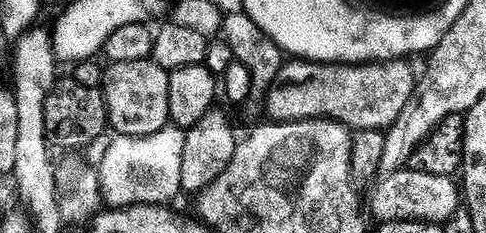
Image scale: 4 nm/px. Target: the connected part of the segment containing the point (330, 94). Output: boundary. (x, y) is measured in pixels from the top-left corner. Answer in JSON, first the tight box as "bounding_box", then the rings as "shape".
{"bounding_box":[280,61,414,132],"shape":[[[290,61],[282,68],[281,76],[289,83],[294,83],[296,89],[284,89],[280,84],[280,93],[296,93],[296,105],[304,109],[304,113],[312,113],[312,103],[324,103],[332,105],[340,117],[344,117],[340,125],[345,121],[352,121],[352,129],[355,125],[364,125],[364,132],[379,132],[388,130],[400,117],[400,113],[411,104],[414,91],[410,86],[396,81],[396,75],[392,71],[384,71],[382,67],[347,67],[344,65],[313,65],[304,61]]]}

